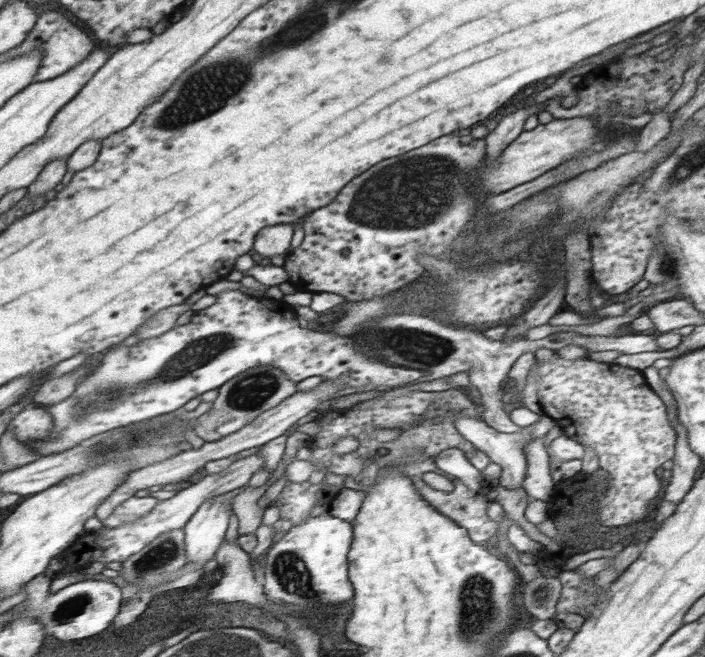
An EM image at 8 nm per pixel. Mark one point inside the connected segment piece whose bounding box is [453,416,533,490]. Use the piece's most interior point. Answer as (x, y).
(506, 450)

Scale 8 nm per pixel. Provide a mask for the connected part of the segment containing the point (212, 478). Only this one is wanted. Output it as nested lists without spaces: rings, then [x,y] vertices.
[[[258,453],[237,459],[227,470],[221,472],[220,475],[206,475],[200,481],[191,482],[190,486],[177,490],[171,498],[160,500],[156,508],[149,511],[149,514],[145,515],[145,518],[141,518],[141,520],[121,523],[121,526],[117,528],[102,526],[96,532],[83,534],[72,547],[69,547],[68,550],[63,553],[62,567],[57,574],[82,572],[84,568],[87,568],[87,566],[93,564],[93,562],[109,564],[111,561],[121,563],[123,560],[127,560],[131,555],[135,555],[136,552],[141,551],[141,548],[148,546],[153,539],[164,534],[164,532],[183,528],[185,523],[195,514],[200,504],[204,503],[207,499],[212,499],[213,496],[247,485],[247,481],[251,478],[251,475],[257,471],[257,469],[263,467],[262,462],[263,458],[259,458]]]

